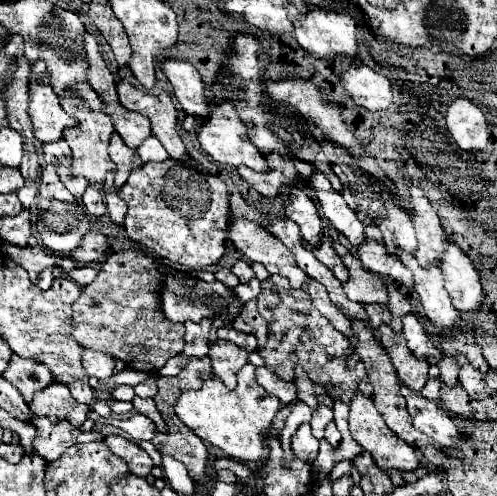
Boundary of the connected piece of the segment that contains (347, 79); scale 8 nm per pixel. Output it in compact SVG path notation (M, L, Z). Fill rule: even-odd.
M357 66L343 72L343 86L355 104L367 110L387 110L393 104L393 84L369 66Z

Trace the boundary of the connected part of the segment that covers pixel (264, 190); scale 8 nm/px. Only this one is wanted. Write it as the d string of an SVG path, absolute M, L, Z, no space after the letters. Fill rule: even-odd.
M275 152L265 154L270 172L266 175L246 166L239 166L240 176L247 181L250 187L267 198L275 198L283 192L283 187L307 184L306 178L295 170L291 159L284 159Z

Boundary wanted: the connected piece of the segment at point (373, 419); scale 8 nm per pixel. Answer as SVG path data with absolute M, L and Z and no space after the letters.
M357 392L353 396L351 402L351 412L349 412L349 430L353 434L353 438L361 444L363 450L367 450L375 464L381 470L401 470L401 472L413 472L419 466L419 458L417 458L417 450L413 446L409 446L405 440L401 440L393 430L389 430L389 426L385 424L383 416L377 412L373 400L369 396L363 396L361 392Z

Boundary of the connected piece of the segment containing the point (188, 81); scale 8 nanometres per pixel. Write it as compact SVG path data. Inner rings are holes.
M165 60L161 68L173 84L173 94L177 96L181 108L199 120L207 118L211 112L211 102L205 96L205 84L197 68L181 60Z

